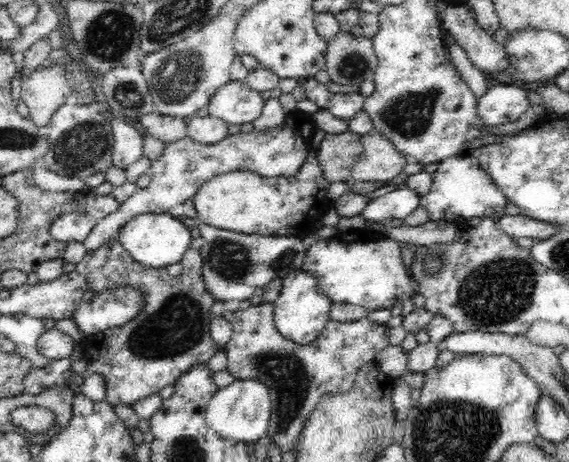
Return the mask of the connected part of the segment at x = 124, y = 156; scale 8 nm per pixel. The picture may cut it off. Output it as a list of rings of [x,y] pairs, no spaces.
[[[121,116],[111,119],[114,142],[112,147],[112,162],[115,167],[126,171],[131,163],[135,163],[143,153],[143,135],[137,127],[123,121]]]

